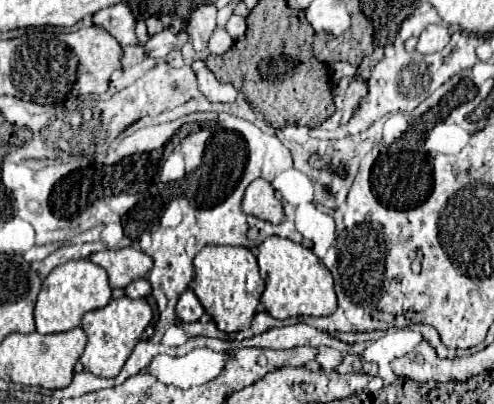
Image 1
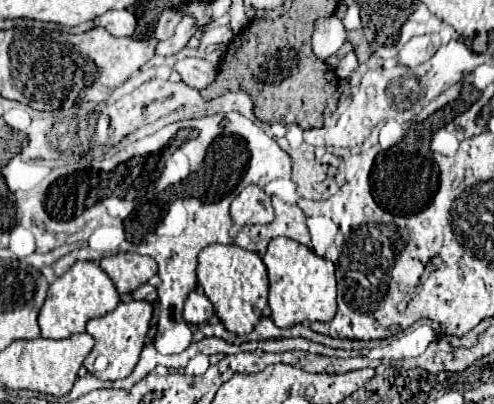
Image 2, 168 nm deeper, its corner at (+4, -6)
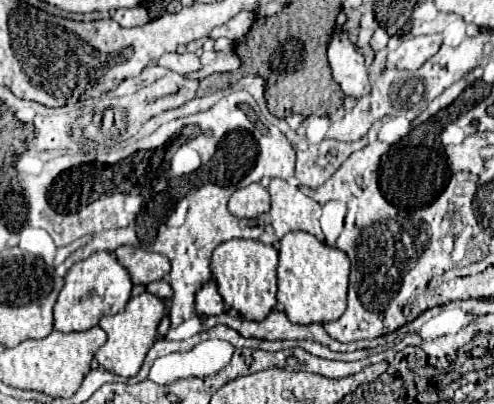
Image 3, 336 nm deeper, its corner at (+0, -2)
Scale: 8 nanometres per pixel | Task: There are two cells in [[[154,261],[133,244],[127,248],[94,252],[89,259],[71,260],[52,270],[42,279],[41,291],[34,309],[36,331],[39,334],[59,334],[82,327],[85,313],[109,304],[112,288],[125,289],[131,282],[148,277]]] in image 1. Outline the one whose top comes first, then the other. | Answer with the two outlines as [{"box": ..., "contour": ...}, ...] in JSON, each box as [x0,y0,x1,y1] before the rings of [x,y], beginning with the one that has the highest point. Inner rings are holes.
[{"box":[91,244,154,289],"contour":[[[133,244],[127,248],[94,252],[91,262],[106,270],[112,288],[125,289],[131,282],[148,277],[154,261]]]},{"box":[34,259,112,334],"contour":[[[91,259],[71,260],[52,270],[42,279],[41,291],[34,309],[36,331],[39,334],[59,334],[73,328],[82,327],[85,313],[103,308],[109,304],[112,286],[103,267],[91,262]]]}]

